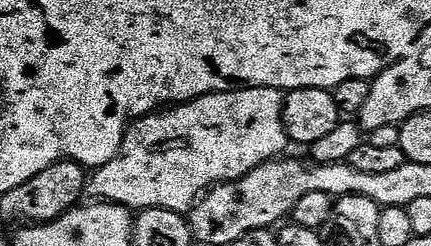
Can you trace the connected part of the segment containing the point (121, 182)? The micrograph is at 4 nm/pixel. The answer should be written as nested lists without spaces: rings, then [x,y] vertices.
[[[236,88],[229,92],[214,92],[198,96],[185,104],[176,104],[149,116],[140,116],[128,127],[121,150],[105,166],[94,169],[89,176],[92,197],[123,208],[142,210],[164,208],[184,214],[216,184],[239,180],[257,166],[282,157],[289,148],[287,131],[283,125],[285,96],[278,88]]]

